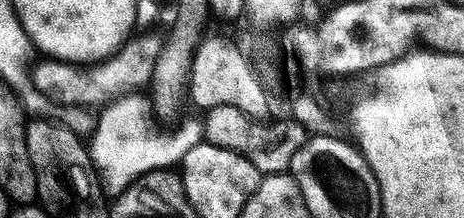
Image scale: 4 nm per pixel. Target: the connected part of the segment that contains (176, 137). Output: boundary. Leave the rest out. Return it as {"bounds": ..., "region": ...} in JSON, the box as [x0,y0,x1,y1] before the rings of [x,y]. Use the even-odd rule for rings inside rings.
{"bounds":[88,93,200,197],"region":[[[131,93],[111,99],[97,112],[98,124],[94,127],[94,136],[90,143],[88,139],[93,174],[101,190],[110,197],[121,195],[141,175],[181,164],[184,153],[188,153],[188,149],[192,149],[200,141],[200,127],[197,122],[186,123],[183,127],[176,128],[171,135],[157,131],[154,128],[155,116],[152,114],[151,104],[144,103],[139,97],[139,94]]]}

